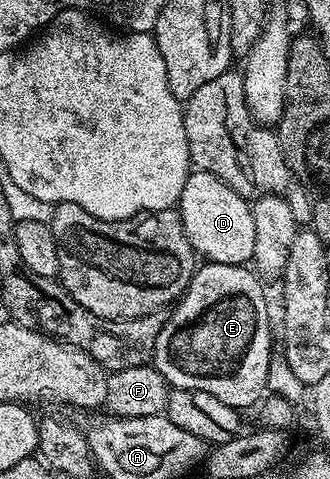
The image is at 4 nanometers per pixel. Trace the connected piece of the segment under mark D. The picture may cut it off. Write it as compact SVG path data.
M192 171L179 196L178 210L185 235L200 258L226 265L246 266L254 258L257 227L253 223L252 202L237 195L217 175Z

